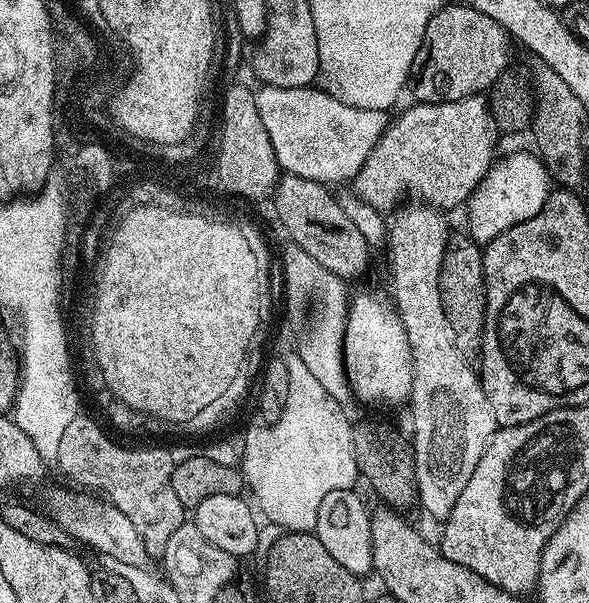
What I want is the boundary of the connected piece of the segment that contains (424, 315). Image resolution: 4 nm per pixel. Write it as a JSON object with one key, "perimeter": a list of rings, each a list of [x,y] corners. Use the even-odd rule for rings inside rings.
{"perimeter":[[[423,202],[405,203],[395,209],[396,217],[392,225],[387,225],[388,258],[392,262],[392,296],[396,313],[400,315],[402,326],[406,330],[408,345],[412,351],[412,432],[410,443],[416,459],[416,495],[419,507],[424,507],[437,522],[447,520],[458,494],[470,482],[470,474],[478,466],[486,446],[498,427],[494,414],[490,411],[490,402],[486,402],[484,387],[480,385],[477,369],[470,365],[469,357],[463,356],[454,342],[454,330],[450,330],[450,321],[446,310],[442,310],[440,293],[440,271],[442,258],[448,245],[450,229],[444,221],[445,213]]]}

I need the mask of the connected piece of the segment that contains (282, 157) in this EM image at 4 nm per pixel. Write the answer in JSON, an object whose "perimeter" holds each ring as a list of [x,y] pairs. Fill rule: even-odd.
{"perimeter":[[[260,86],[255,94],[260,121],[281,169],[319,184],[337,186],[342,180],[355,181],[390,123],[388,112],[346,106],[320,86]]]}

